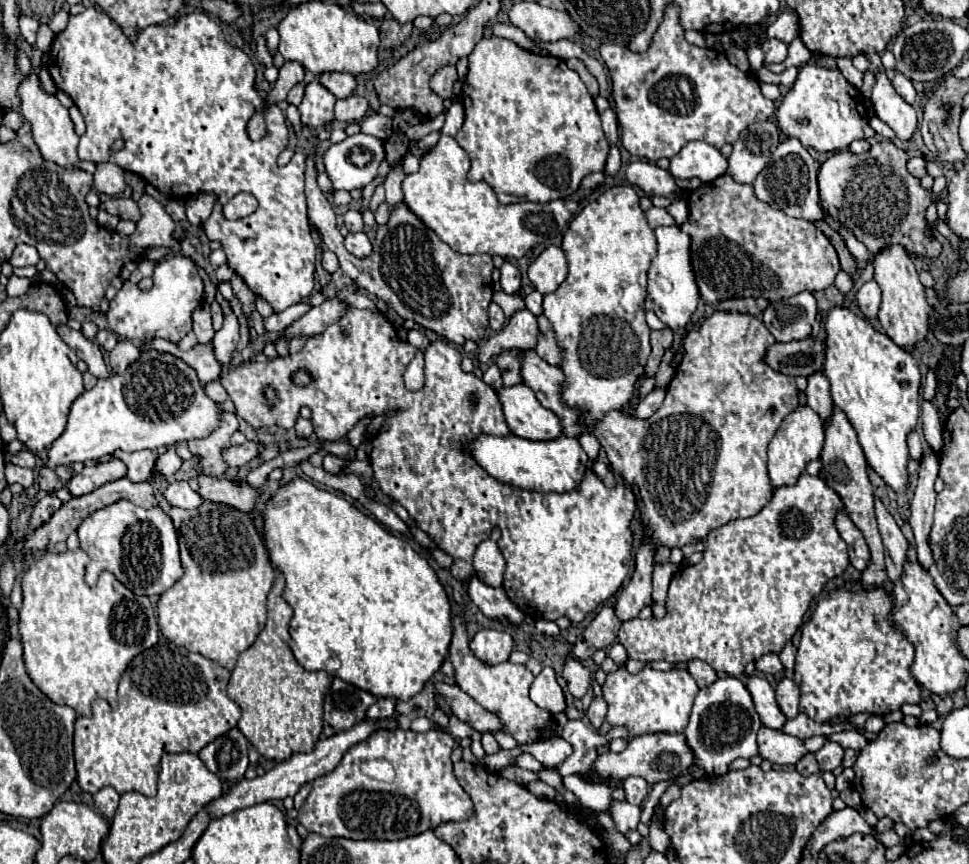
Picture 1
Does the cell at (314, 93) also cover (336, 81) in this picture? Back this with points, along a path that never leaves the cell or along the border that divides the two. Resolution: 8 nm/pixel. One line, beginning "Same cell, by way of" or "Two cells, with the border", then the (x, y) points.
Two cells, with the border (318, 80), (323, 86), (325, 86), (325, 88), (327, 88), (327, 90), (329, 90), (329, 92), (332, 92), (335, 95), (335, 98), (338, 99)

